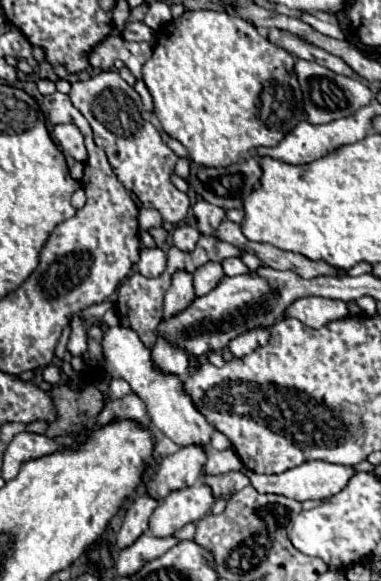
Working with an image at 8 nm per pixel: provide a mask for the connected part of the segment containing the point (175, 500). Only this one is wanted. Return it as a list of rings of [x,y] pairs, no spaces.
[[[194,484],[182,490],[172,490],[150,518],[150,532],[158,538],[172,536],[188,522],[204,518],[214,504],[210,486]]]

